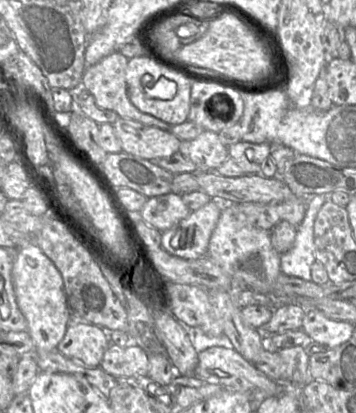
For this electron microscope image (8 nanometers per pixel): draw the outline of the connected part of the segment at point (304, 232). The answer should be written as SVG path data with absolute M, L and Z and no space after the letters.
M316 194L307 202L303 221L297 227L293 247L280 256L281 273L311 281L311 267L316 261L314 246L314 222L323 204L330 200L330 194Z

